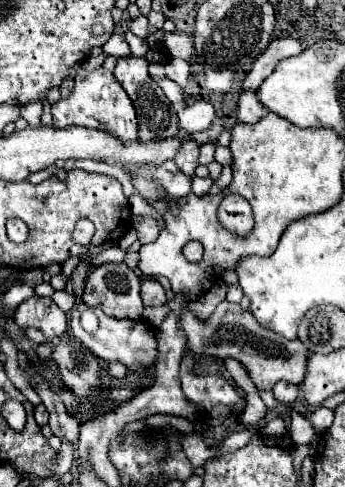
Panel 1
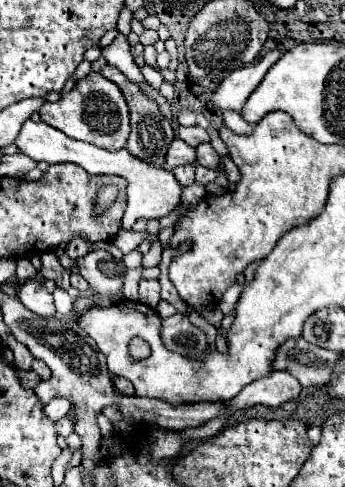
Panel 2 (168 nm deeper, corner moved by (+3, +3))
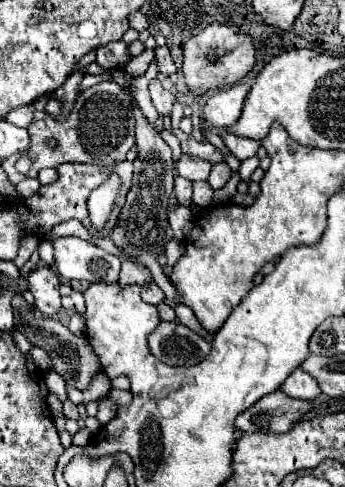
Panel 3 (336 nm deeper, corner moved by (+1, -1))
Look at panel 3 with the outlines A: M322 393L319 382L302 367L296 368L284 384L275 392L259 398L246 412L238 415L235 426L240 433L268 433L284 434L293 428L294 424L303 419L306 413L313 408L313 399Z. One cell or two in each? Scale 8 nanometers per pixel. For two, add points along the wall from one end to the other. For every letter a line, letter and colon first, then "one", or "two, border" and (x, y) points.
A: two, border (279, 388), (294, 398), (312, 400)

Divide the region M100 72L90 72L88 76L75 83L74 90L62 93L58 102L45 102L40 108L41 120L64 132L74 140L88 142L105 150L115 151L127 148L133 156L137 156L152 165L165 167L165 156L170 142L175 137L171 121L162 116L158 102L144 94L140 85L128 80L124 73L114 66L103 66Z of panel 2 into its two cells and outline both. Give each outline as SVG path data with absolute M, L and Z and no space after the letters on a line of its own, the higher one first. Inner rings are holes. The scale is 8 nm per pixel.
M106 65L103 67L104 68L100 70L100 74L102 74L104 78L111 80L116 84L116 87L122 91L129 108L131 131L125 147L133 156L137 156L152 165L165 167L166 151L168 150L170 142L172 142L175 137L175 131L172 129L171 121L162 116L158 102L156 102L154 98L150 98L150 96L144 94L140 85L136 85L131 80L128 80L128 78L124 76L124 73L120 72L120 70L114 66Z
M90 72L75 83L74 90L62 93L58 102L45 102L40 108L41 120L74 140L88 142L105 150L125 148L131 131L129 108L122 91L100 72Z

